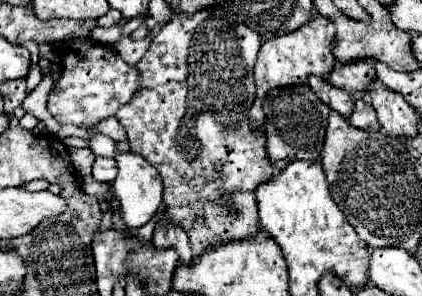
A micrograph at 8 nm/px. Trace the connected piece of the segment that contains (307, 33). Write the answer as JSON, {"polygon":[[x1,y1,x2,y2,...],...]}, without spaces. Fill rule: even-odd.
{"polygon":[[317,16,307,26,301,26,299,30,283,36,275,36,267,42,263,42,257,62,255,62,255,84,257,84,257,100,251,108,251,128,259,130,265,124,265,114,261,110,263,98,273,88,287,88,287,86,299,86,309,76,319,76,323,80,329,78,331,70,335,68,335,56,331,52,335,38,335,26,333,22,327,22,327,18]]}

